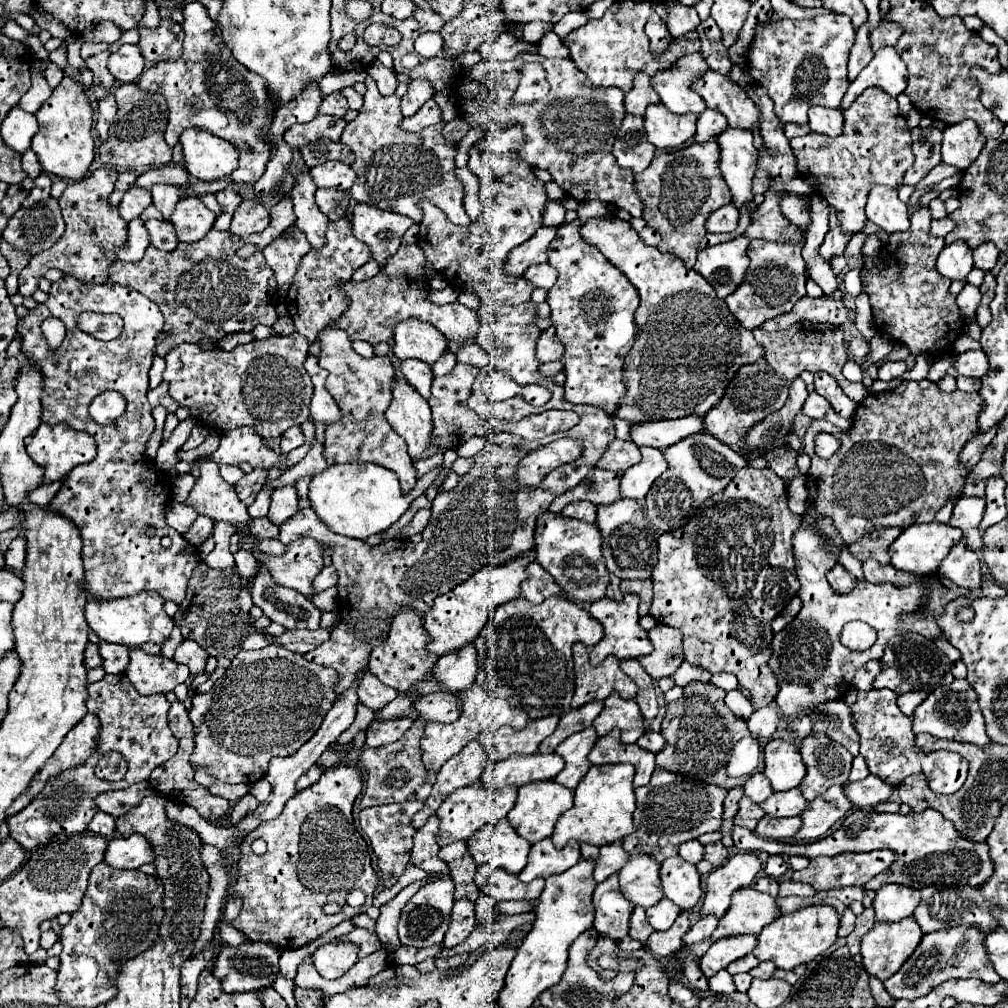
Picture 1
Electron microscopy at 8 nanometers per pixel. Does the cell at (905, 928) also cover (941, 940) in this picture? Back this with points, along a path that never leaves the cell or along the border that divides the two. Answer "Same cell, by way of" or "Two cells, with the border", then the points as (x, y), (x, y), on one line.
Two cells, with the border (883, 982), (900, 970), (900, 967), (902, 967), (908, 960), (908, 957), (914, 953), (916, 947), (922, 942), (925, 934)

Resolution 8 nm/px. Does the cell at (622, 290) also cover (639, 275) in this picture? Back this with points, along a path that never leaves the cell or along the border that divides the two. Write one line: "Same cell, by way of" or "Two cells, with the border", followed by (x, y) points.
Two cells, with the border (591, 245), (598, 248), (612, 265), (620, 269), (632, 282), (633, 288), (636, 288), (639, 293), (639, 307), (634, 313), (638, 330), (634, 344)

